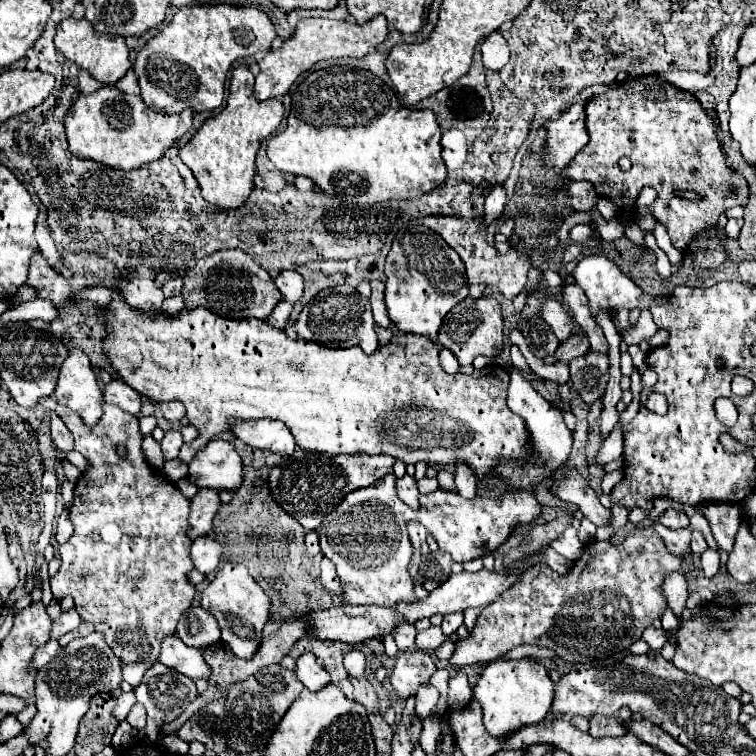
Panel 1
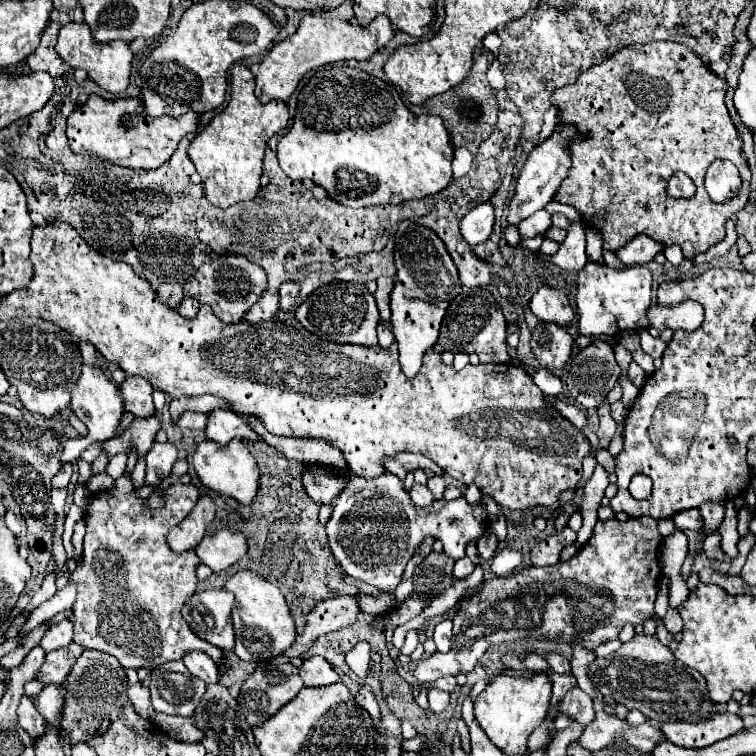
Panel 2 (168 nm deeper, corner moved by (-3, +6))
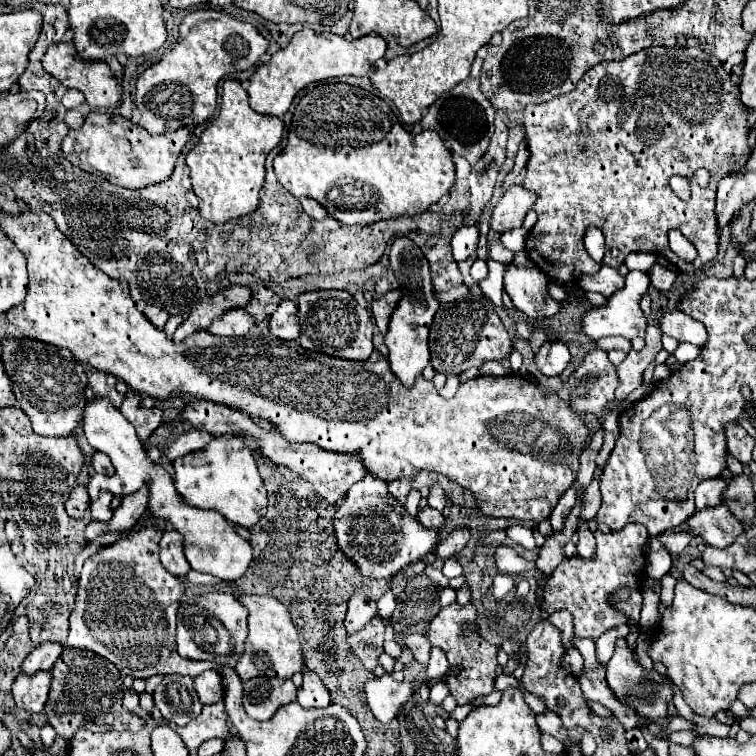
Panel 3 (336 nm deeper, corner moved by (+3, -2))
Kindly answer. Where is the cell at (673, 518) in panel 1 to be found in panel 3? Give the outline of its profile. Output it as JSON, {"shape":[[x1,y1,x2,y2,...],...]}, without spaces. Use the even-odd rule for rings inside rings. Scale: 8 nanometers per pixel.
{"shape":[[715,506,709,510,697,510,687,518,687,526,693,536,701,536,705,544,715,548,727,548,743,532,743,524,727,510,727,506]]}

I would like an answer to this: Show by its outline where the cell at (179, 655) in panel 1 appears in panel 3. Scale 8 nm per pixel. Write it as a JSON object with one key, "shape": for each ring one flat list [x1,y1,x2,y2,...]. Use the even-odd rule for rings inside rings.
{"shape":[[207,670,199,676,193,678,195,690,199,694,199,700,203,704,213,704,223,698,223,686,221,686,221,676,215,670]]}

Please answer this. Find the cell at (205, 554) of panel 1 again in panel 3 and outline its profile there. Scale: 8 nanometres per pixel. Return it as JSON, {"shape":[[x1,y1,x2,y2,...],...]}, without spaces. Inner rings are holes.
{"shape":[[95,396,93,400,89,400,85,404,85,408,83,408,83,430,85,430,87,442,93,446,93,450,105,452,111,458,115,470,117,470,112,476,95,474,91,478,87,486,91,500,97,500,103,490,127,496,129,492,137,492,143,484,149,484,151,496,149,496,147,510,151,510,155,518,169,520,175,526,175,530,179,534,183,534,185,556,187,556,193,570,217,576,221,580,235,580,235,578,245,574,245,570,251,562,251,556,253,556,251,544,247,540,243,540,233,530,233,524,227,522,219,512,189,506,177,496,169,472,145,454,143,444,135,434,135,428,131,426,131,422,127,422,127,418,123,418,121,410,117,410,109,402,107,396]]}

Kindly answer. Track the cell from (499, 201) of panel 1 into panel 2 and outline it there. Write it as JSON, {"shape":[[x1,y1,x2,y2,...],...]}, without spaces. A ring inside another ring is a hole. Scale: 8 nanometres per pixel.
{"shape":[[485,202,485,204,469,210,469,214,463,216,463,220,459,224,459,232,469,242,469,246,483,244,491,236,493,220,495,220,493,206,491,206,491,202]]}

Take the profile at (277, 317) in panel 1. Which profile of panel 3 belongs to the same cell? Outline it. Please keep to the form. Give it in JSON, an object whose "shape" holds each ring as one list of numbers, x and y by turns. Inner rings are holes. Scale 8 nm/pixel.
{"shape":[[231,310,227,314,223,314,221,318,217,318,207,332,217,334,217,336,231,336,231,338,239,338,245,336,253,326,255,326,255,318,251,314,247,314,245,310]]}

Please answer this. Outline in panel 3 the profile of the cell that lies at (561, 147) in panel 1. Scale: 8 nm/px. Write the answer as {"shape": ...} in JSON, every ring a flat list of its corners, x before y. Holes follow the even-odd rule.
{"shape":[[513,184,503,194,499,204,493,208,491,216,491,228,497,232,511,230,515,226,521,226,525,220,525,214,533,208,537,194,533,190,527,190,523,184]]}

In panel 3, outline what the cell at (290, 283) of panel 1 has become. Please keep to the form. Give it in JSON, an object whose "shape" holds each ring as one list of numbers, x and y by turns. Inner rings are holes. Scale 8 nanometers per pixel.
{"shape":[[281,300,279,308,269,320,269,328,277,338,297,340,299,338,299,322,297,322,297,306,293,300]]}

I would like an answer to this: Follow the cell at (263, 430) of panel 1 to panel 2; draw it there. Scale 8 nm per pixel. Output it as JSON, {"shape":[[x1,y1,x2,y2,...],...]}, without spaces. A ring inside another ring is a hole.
{"shape":[[215,410,213,414,209,414,207,418,207,426,205,426,205,436,207,440,219,442,219,444,227,444,233,438,247,438,251,442,259,440,253,430,249,430,249,426,245,426,245,422,241,422,241,416,237,416,231,410]]}

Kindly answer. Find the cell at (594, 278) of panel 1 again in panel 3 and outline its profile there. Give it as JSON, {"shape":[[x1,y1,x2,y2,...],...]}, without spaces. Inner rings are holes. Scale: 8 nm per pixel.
{"shape":[[631,270,627,276,625,276,625,286,615,292,613,296,607,298,607,304,605,306,593,306,591,310,587,310,583,314,583,320,581,320,581,326,583,326,583,332,587,338,591,340,597,340,597,338,603,338,603,336,623,336,623,338,635,338,635,336,645,336,645,328,647,328,647,318,639,306,641,298,647,294,647,288,649,288,649,276,645,272,637,272,637,270]]}

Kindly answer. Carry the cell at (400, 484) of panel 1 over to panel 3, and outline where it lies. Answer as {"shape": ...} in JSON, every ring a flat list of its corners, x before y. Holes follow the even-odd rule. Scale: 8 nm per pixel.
{"shape":[[431,506,419,510,419,512,417,512,417,520,419,520,423,526,427,526,427,528,439,528,439,530,441,530,441,528,445,526,445,516,443,516,441,512,433,510]]}

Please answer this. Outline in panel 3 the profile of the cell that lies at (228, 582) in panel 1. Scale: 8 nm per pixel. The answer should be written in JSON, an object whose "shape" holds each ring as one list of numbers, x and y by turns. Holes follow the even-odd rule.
{"shape":[[241,594,237,596,237,600,243,602,243,606,249,610,249,636,245,642,245,650,235,666,235,672,239,674,239,678,243,682,255,676,291,678,295,672,301,672,303,668,301,644,287,608,275,596]]}

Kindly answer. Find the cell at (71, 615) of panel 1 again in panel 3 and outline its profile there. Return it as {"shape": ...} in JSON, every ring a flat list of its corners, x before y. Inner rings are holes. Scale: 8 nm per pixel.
{"shape":[[43,642,25,658,21,672,33,674,37,670,51,670,55,660,61,656,61,652,63,652,63,646,59,642]]}

